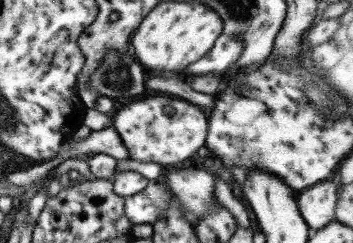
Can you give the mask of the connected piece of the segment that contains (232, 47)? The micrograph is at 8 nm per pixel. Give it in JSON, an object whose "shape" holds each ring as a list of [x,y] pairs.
{"shape":[[[220,33],[212,48],[202,58],[195,60],[184,69],[193,76],[222,74],[230,64],[238,60],[240,52],[242,52],[242,37]]]}

